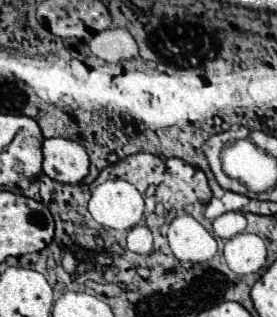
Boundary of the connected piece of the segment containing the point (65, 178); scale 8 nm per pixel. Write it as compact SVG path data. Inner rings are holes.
M49 138L43 142L43 174L63 184L81 184L89 174L89 156L77 142Z

